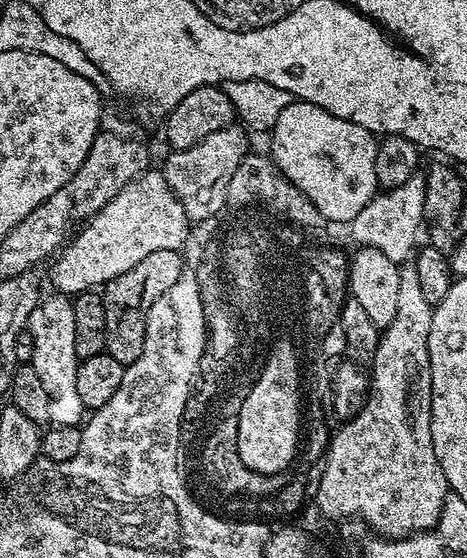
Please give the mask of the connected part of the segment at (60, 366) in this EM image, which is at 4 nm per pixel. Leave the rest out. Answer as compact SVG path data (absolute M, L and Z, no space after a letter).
M68 296L45 297L29 316L26 331L33 337L30 364L38 372L38 380L46 387L50 400L50 423L54 426L80 426L86 411L78 397L80 359L74 352L74 308Z

